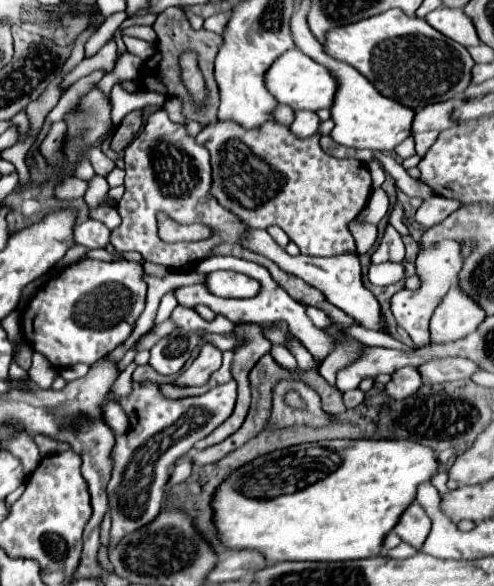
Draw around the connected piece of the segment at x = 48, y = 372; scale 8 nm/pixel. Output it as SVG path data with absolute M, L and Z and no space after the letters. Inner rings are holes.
M35 351L33 352L32 365L28 373L37 386L43 389L50 388L53 380L57 376L54 367L49 363L49 361Z

